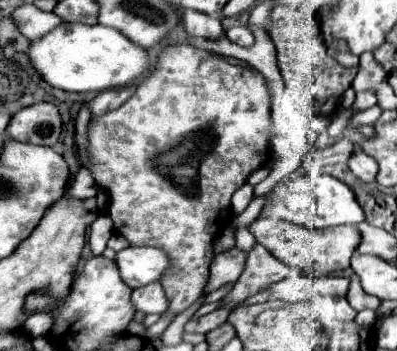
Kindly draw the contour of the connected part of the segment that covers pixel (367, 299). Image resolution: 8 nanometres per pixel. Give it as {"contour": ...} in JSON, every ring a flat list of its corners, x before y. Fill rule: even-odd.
{"contour":[[355,274,351,276,351,288,349,288,347,300,349,300,349,304,351,304,357,312,361,312,361,310,365,310,365,308,377,310,379,304,381,304,381,300,379,300,377,296,371,296,371,294,367,294,367,292,361,288,361,282,359,282,359,278,357,278]]}

